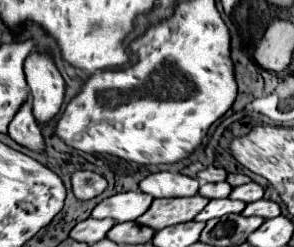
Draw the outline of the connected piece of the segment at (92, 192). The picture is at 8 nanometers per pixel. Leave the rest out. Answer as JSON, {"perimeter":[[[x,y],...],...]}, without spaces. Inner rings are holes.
{"perimeter":[[[90,170],[74,172],[72,174],[72,190],[78,200],[92,200],[106,190],[106,178],[96,172],[90,172]]]}

